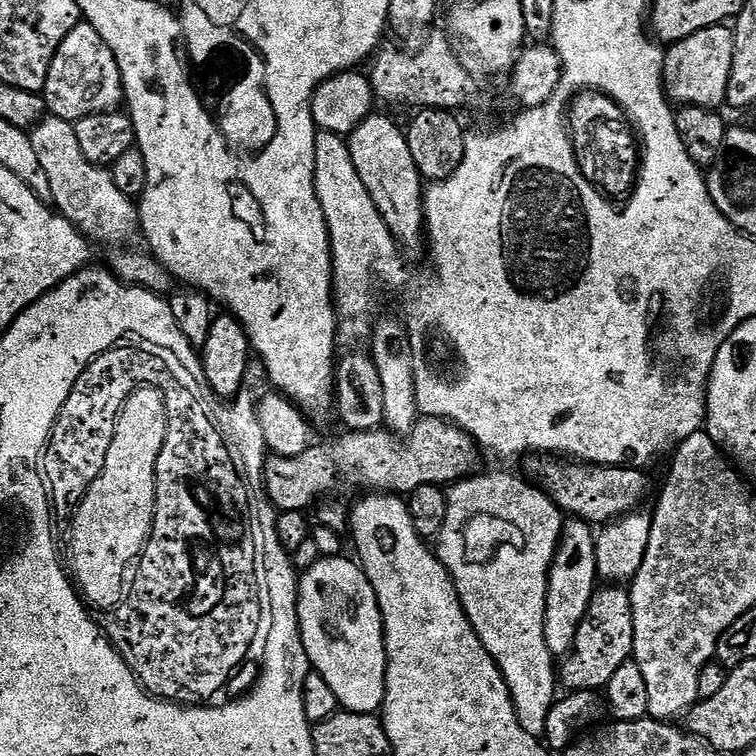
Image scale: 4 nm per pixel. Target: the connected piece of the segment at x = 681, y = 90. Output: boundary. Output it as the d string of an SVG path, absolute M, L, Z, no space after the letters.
M728 26L698 30L698 34L690 34L690 38L671 45L664 54L664 90L669 101L680 106L693 104L699 108L719 109L726 101L726 86L730 82L733 62L734 32Z

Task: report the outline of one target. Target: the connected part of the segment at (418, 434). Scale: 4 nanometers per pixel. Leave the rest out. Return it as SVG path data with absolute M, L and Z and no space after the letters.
M426 416L417 419L416 425L413 426L411 432L407 433L406 440L408 444L403 444L401 437L397 433L391 430L377 430L374 432L349 432L343 433L344 437L341 440L336 440L333 444L319 444L319 442L313 443L302 454L297 456L275 456L269 455L265 462L264 468L264 482L265 490L268 492L268 498L276 509L277 513L283 513L286 511L300 511L304 512L308 510L308 507L315 505L321 498L327 497L332 494L332 491L336 488L336 480L341 480L348 488L364 488L360 490L371 490L372 492L387 492L389 494L407 494L418 490L418 486L426 486L427 484L438 484L441 486L451 486L467 477L468 472L476 464L476 452L478 453L478 445L475 440L472 439L468 433L463 432L456 424L451 424L448 420L443 420L437 416Z

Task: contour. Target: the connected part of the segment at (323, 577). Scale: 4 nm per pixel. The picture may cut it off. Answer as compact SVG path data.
M347 555L326 556L316 558L316 561L309 566L308 569L299 573L300 589L298 590L298 622L300 623L300 633L302 634L302 646L306 646L306 654L308 655L308 663L318 673L322 674L322 678L326 678L330 690L334 690L334 698L338 698L341 709L346 712L370 712L379 713L384 707L384 691L386 690L386 666L388 659L386 658L386 646L384 645L384 619L380 613L378 606L378 598L374 586L370 586L370 582L366 578L364 569L360 567L355 559L347 560Z

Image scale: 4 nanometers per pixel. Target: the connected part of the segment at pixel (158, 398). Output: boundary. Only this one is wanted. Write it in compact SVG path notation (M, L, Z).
M140 388L137 392L138 395L133 396L120 423L116 443L112 445L112 453L108 457L108 468L103 470L104 476L101 476L99 484L92 488L87 503L77 507L70 520L71 575L79 591L83 595L92 596L99 604L111 604L113 600L119 600L121 577L140 559L148 537L152 535L152 520L156 517L156 493L152 491L152 472L158 470L158 458L163 456L163 443L166 442L167 434L167 404L164 401L164 393L159 388L154 392L146 392Z

